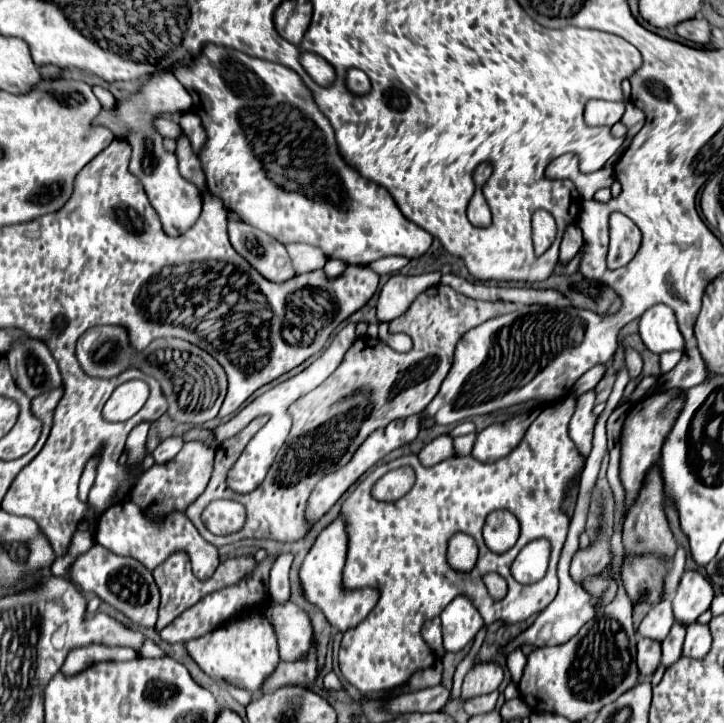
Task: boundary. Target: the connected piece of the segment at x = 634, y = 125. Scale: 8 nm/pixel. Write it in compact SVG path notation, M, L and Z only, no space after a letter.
M627 103L621 123L627 127L627 135L635 137L641 131L641 127L645 125L645 113L641 109L637 109L633 103Z

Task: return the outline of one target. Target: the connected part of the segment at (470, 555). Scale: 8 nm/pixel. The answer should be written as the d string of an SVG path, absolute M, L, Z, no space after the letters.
M455 533L449 539L449 549L447 549L447 563L451 565L453 571L467 573L477 565L477 543L471 539L471 535L465 533Z

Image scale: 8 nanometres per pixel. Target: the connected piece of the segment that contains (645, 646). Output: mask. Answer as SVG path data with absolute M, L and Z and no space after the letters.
M639 639L637 643L637 665L643 675L655 673L661 663L661 643L653 639Z

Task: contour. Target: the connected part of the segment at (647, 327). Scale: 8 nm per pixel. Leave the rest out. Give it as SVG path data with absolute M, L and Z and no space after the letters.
M655 305L653 309L641 315L639 333L643 343L653 353L665 351L685 351L685 339L679 331L675 313L667 305Z

